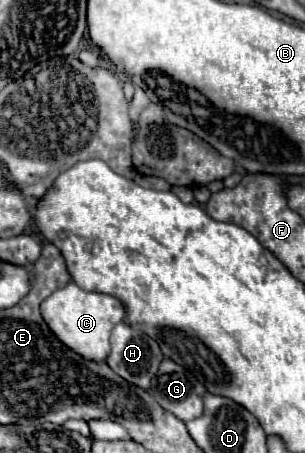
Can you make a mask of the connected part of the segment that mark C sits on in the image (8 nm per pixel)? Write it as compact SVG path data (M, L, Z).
M68 283L42 301L40 313L52 333L68 349L90 361L104 361L110 355L110 331L124 319L124 305L112 295L90 293L80 289L76 283Z

